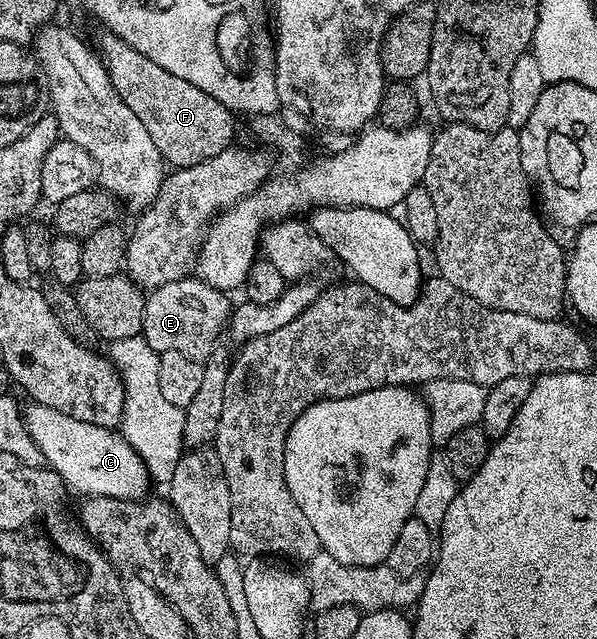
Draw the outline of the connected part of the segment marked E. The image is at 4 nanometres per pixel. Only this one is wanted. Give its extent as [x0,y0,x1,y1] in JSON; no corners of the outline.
[142,275,233,359]

